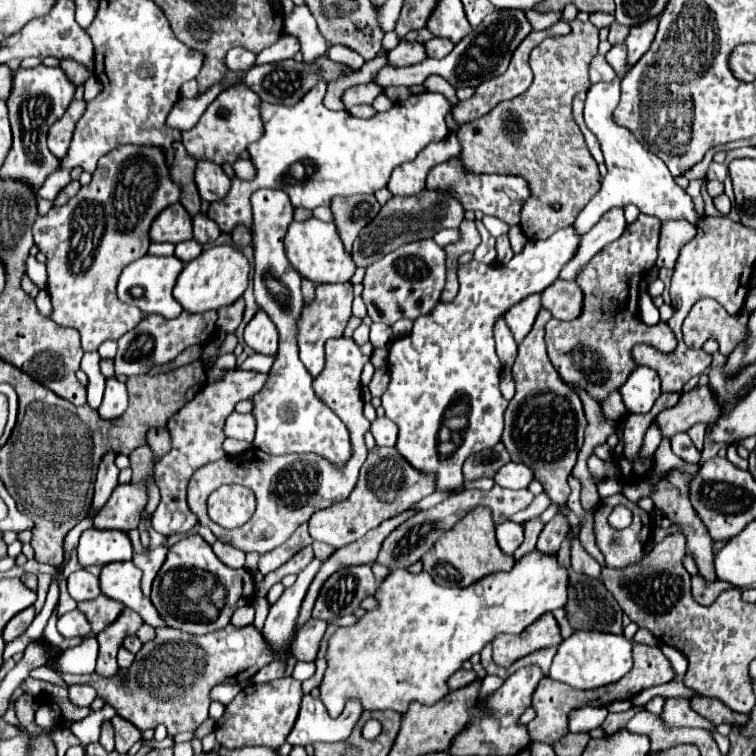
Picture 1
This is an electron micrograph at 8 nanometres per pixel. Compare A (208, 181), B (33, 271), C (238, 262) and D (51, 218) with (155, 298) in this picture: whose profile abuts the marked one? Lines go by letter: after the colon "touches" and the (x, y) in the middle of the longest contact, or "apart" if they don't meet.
A: apart
B: apart
C: touches (173, 288)
D: touches (117, 282)

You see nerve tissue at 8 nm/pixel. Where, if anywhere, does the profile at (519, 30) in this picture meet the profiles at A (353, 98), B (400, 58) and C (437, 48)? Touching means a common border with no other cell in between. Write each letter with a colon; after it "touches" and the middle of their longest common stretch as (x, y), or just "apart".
A: touches (377, 85)
B: touches (406, 65)
C: touches (443, 57)

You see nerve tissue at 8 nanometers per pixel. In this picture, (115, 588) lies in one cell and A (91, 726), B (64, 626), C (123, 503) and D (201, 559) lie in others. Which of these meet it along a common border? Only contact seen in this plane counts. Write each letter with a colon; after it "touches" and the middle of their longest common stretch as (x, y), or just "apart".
A: apart
B: apart
C: apart
D: touches (157, 610)

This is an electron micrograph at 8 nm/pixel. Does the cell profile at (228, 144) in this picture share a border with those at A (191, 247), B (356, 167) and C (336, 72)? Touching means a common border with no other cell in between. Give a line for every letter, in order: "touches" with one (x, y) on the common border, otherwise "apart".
A: apart
B: touches (262, 125)
C: touches (252, 90)

